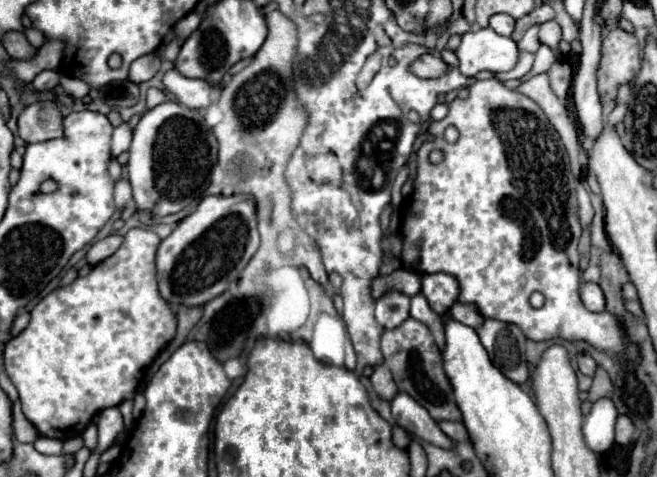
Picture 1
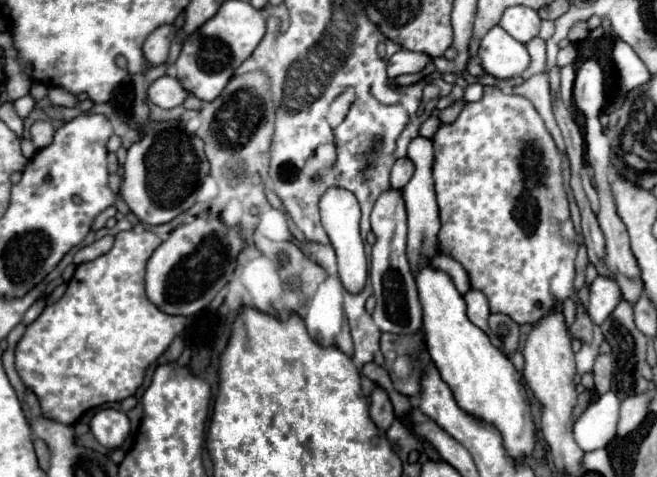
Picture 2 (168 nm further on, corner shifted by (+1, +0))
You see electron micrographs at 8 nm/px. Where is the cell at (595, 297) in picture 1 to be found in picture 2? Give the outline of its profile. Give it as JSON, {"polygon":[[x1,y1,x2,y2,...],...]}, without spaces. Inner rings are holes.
{"polygon":[[597,277,591,283,591,295,589,295,589,305,587,313,595,325,601,325,611,311,617,307,621,301,621,289,613,279,607,277]]}

